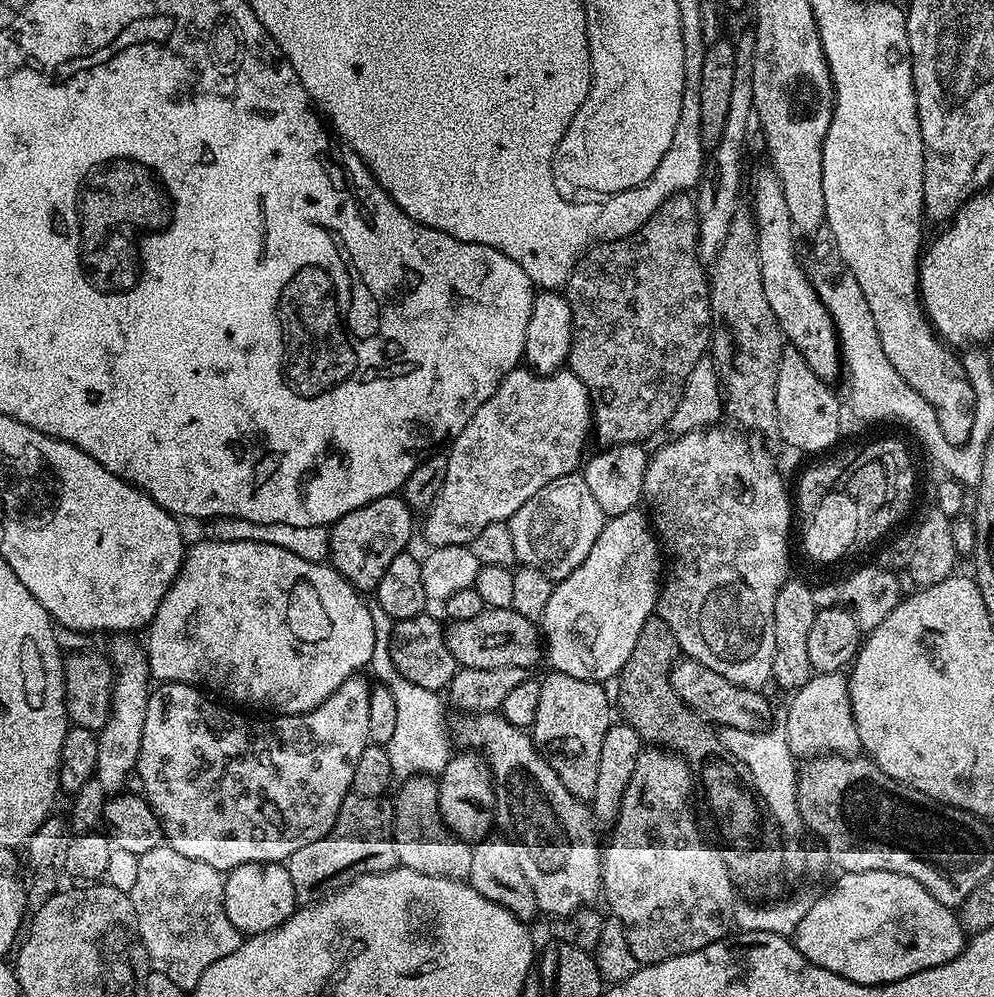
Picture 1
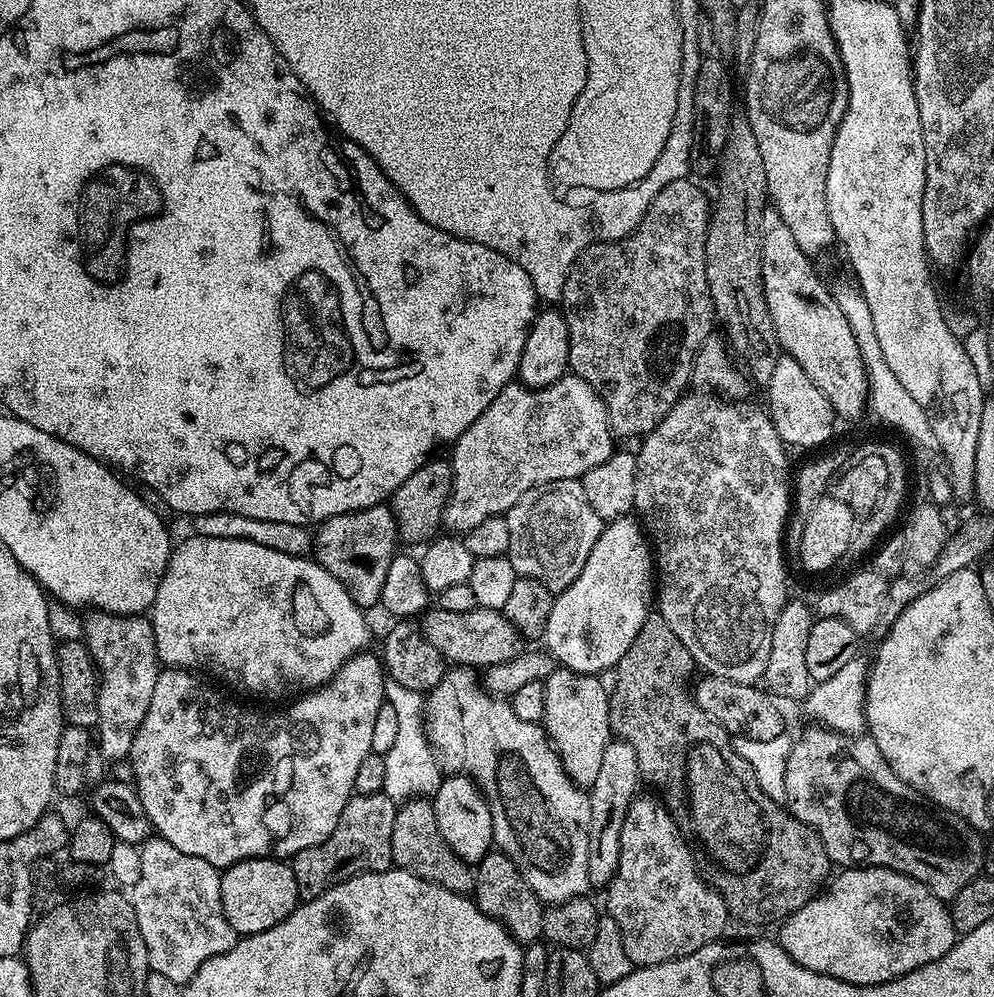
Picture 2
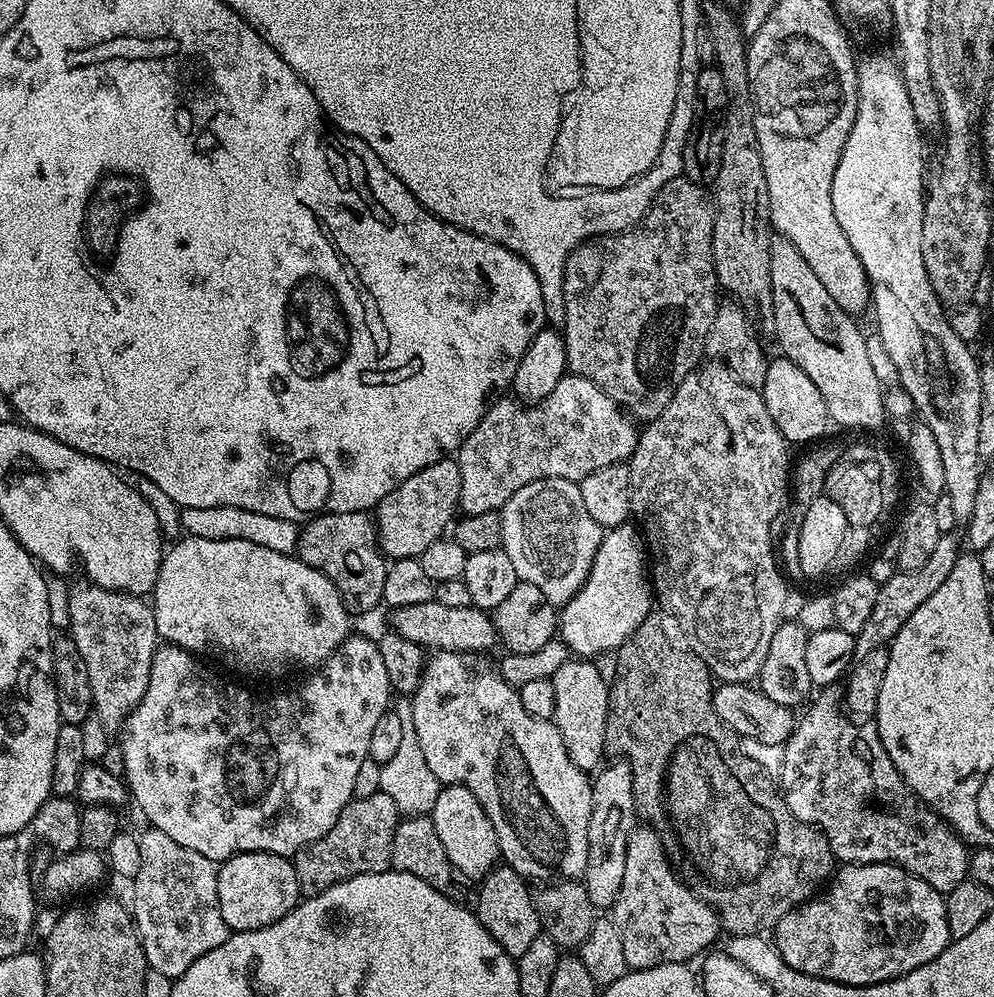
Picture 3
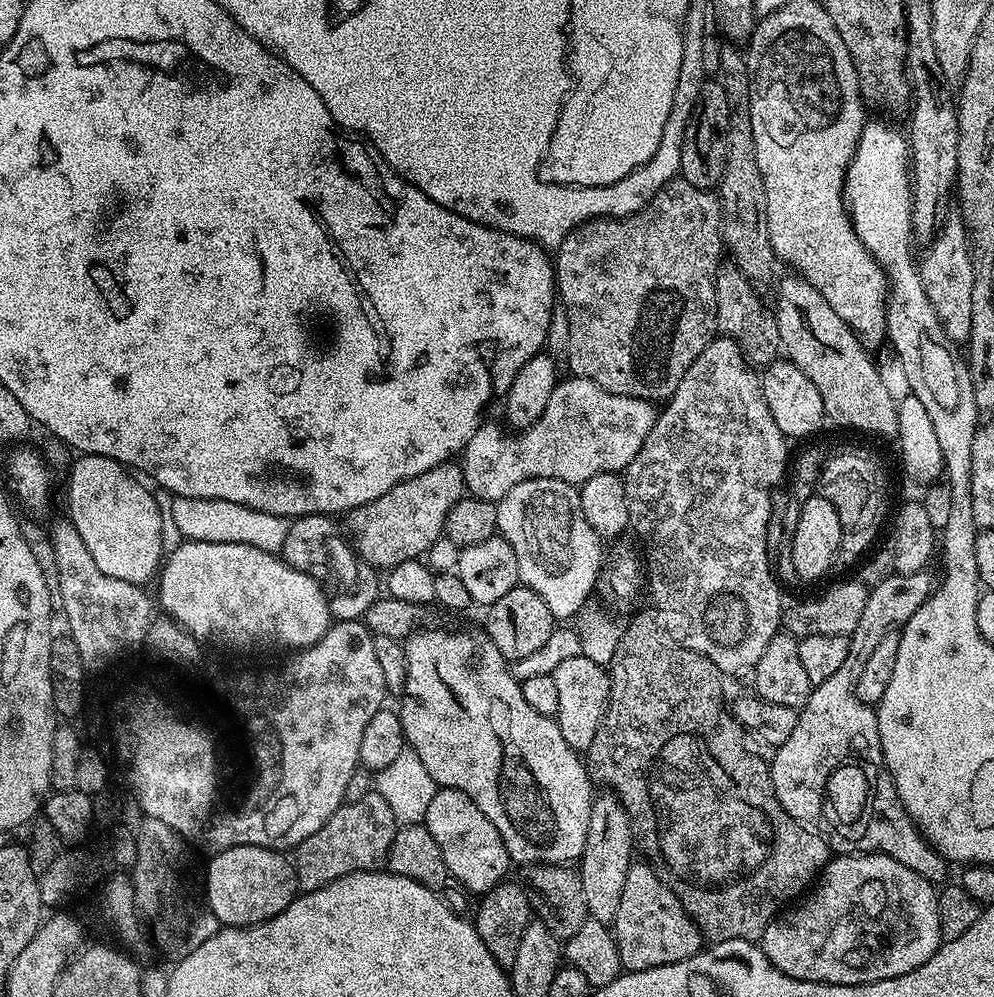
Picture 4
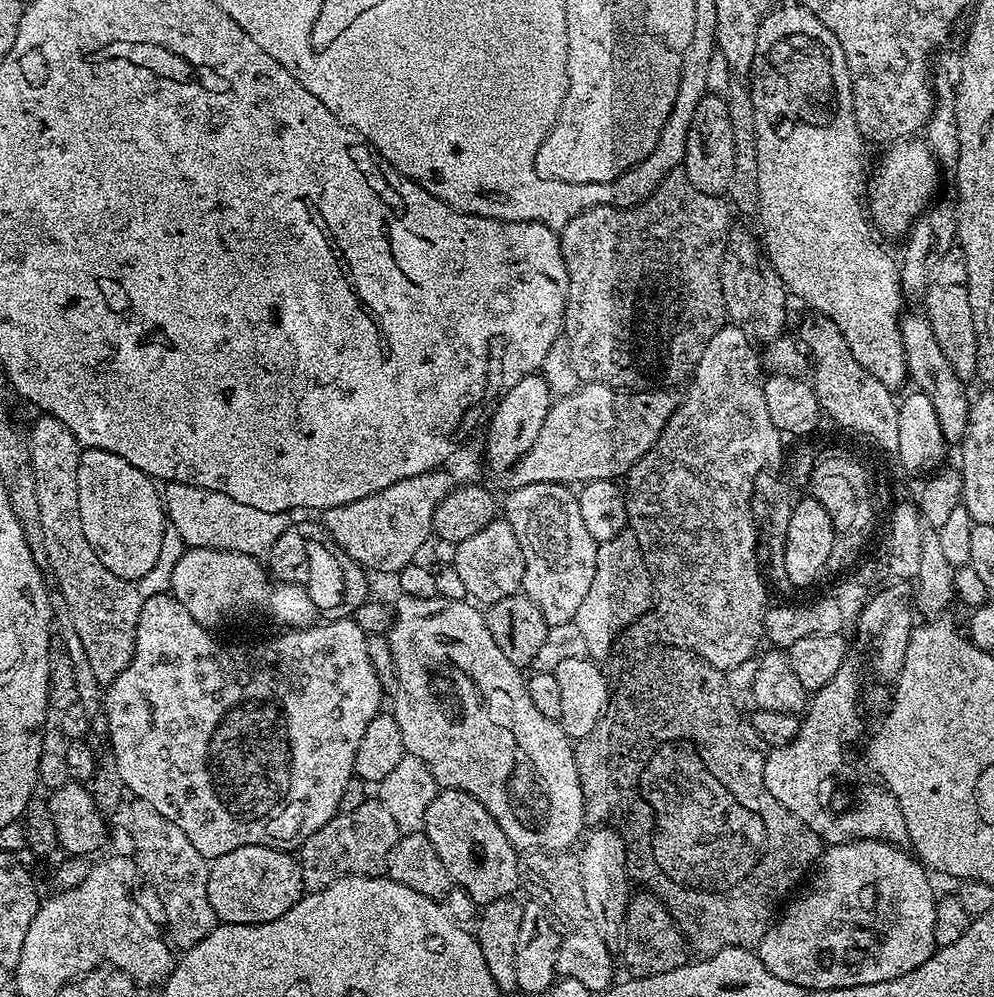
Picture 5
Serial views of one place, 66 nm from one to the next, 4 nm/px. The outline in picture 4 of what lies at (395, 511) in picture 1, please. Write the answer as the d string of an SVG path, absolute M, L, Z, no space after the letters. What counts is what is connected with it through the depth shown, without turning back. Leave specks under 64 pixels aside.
M328 514L319 516L298 516L289 523L288 533L284 539L284 547L282 549L282 558L294 570L298 570L302 574L312 576L323 587L327 598L328 605L332 611L333 617L337 621L341 620L360 620L367 617L370 606L374 606L374 602L379 600L382 595L382 580L378 577L377 569L368 564L355 547L350 543L349 537L346 535L345 529L335 524L333 517Z

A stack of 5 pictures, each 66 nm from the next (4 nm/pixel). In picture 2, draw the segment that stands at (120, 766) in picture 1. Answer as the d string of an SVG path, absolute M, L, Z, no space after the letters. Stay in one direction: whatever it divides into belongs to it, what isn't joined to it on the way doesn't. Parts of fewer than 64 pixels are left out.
M89 611L83 617L84 638L83 642L94 662L96 673L100 676L98 686L98 722L94 729L94 744L98 749L98 756L104 760L127 761L134 743L134 734L138 726L142 724L142 718L146 716L146 710L150 708L150 697L154 694L154 682L158 682L158 674L162 665L156 653L154 642L154 630L152 621L147 615L116 616L113 612Z

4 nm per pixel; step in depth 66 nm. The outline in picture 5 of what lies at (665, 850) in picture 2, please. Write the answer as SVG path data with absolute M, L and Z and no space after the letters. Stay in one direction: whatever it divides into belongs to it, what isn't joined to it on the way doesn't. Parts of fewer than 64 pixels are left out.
M638 892L638 895L635 893L629 899L621 946L627 975L633 979L669 973L670 970L680 968L688 960L687 941L676 921L664 904L649 892Z

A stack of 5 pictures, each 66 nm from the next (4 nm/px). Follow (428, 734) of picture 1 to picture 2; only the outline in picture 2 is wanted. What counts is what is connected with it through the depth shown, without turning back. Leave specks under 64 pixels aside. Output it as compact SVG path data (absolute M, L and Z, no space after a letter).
M390 679L384 681L384 698L387 704L394 706L398 718L398 735L394 746L383 753L386 762L386 782L383 793L391 800L403 802L417 798L431 798L436 795L442 779L440 761L436 759L436 751L424 733L424 701L425 697L419 692L402 686Z

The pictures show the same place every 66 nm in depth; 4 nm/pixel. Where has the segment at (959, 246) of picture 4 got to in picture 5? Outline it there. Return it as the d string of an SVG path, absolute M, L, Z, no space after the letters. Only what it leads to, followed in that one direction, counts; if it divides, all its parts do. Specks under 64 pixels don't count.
M945 258L933 270L928 291L922 297L923 311L930 326L934 330L934 338L938 346L942 346L942 354L950 362L950 366L961 378L968 378L975 373L978 342L974 342L974 322L970 315L970 301L966 294L966 266L963 259Z

